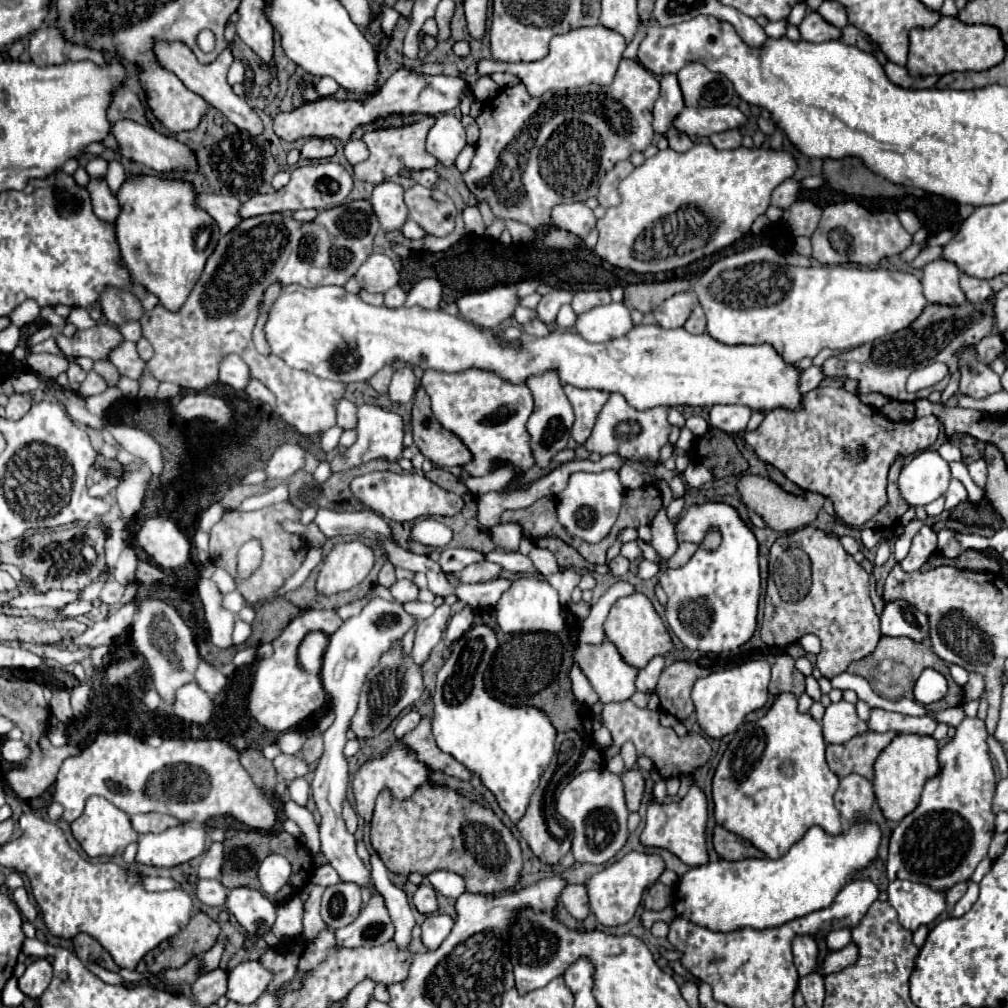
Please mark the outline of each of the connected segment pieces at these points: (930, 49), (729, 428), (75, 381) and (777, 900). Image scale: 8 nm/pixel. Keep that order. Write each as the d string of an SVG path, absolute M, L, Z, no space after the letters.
M941 17L931 29L909 33L909 75L945 75L953 71L987 71L1005 57L1001 35L991 25L965 25L957 17Z
M713 405L709 411L709 425L725 433L745 431L751 409L745 405Z
M71 361L69 363L69 369L67 369L67 377L69 377L69 383L71 385L79 385L83 379L85 379L85 371L75 363L75 361Z
M869 821L853 823L847 833L835 837L827 835L821 827L811 827L781 859L719 859L689 869L675 885L673 909L677 917L689 919L711 931L779 927L829 907L849 881L849 875L867 867L877 857L879 841L881 831Z

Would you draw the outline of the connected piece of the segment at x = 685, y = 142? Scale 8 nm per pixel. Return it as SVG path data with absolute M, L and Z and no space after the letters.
M673 131L667 135L667 141L669 141L669 147L677 153L683 153L683 151L689 151L693 147L693 141L685 135L685 133L679 133L679 131Z

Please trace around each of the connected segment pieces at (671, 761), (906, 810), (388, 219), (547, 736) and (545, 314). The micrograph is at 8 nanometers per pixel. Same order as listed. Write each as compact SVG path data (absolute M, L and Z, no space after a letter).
M631 701L605 705L601 715L603 715L603 725L609 729L609 733L613 737L613 747L605 749L605 759L607 761L617 755L617 751L621 749L621 745L625 741L633 741L635 747L637 747L637 755L639 757L649 757L655 763L655 769L659 771L659 775L665 779L665 777L691 775L697 767L705 765L705 761L711 755L711 747L709 747L709 743L705 741L703 735L687 733L685 737L677 737L673 729L663 727L659 723L659 713L657 711L641 709L641 707L633 705Z
M897 735L873 765L873 791L881 813L889 821L901 821L909 815L921 797L921 789L927 779L937 775L937 741L925 735Z
M393 181L379 183L373 189L371 207L373 207L373 211L381 223L381 229L385 233L399 231L407 219L407 205L403 201L403 187Z
M471 627L453 647L445 665L437 673L433 695L433 737L437 747L453 755L495 795L505 815L517 823L527 807L533 791L539 785L555 753L555 735L549 717L535 707L509 707L493 699L483 689L483 673L497 649L497 637L491 627Z
M553 289L551 293L543 295L541 301L539 301L539 305L535 307L537 319L543 321L543 323L547 323L547 325L551 325L555 321L555 317L557 317L561 305L571 303L571 297L573 295L569 291L565 291L565 289Z

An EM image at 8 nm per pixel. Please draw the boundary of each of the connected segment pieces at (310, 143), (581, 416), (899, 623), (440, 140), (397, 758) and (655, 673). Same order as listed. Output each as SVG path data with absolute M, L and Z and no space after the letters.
M311 137L301 147L303 159L327 159L327 157L333 157L333 155L335 155L335 145L329 139Z
M565 387L565 395L569 403L575 409L575 423L571 429L571 437L583 445L587 437L591 435L593 423L597 419L597 413L609 399L609 393L605 391L595 391L595 389L577 389L577 387Z
M893 601L887 603L881 613L881 633L923 643L929 639L929 617L907 601Z
M439 115L427 135L429 153L435 155L445 167L451 167L465 145L465 129L461 121L453 115Z
M397 743L385 757L381 759L375 759L375 761L367 761L359 773L355 775L355 781L353 781L353 793L355 793L355 803L357 803L357 815L363 817L365 823L371 821L371 815L373 815L373 807L375 807L375 797L381 789L391 789L391 793L397 797L397 799L405 799L409 797L419 785L427 783L429 781L429 769L419 763L401 743Z
M653 657L649 661L647 667L639 669L639 675L637 675L637 691L643 691L643 693L653 693L655 691L655 685L657 685L657 679L661 675L665 667L665 657Z

